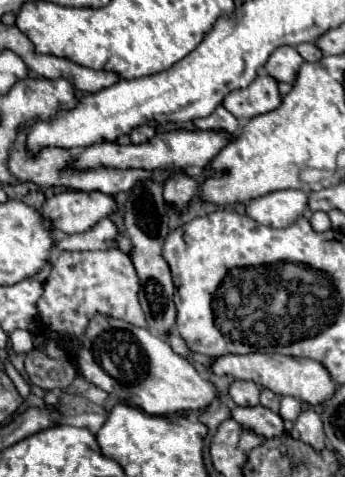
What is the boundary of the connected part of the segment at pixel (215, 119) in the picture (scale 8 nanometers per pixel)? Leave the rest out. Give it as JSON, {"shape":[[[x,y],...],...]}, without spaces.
{"shape":[[[218,105],[216,111],[210,117],[194,121],[194,125],[198,129],[222,129],[222,131],[228,131],[230,135],[234,135],[238,131],[238,127],[240,127],[238,119],[232,113],[228,113],[222,105]]]}

